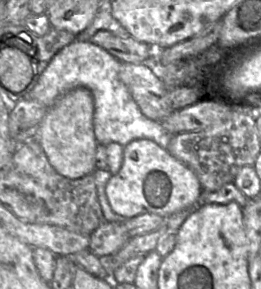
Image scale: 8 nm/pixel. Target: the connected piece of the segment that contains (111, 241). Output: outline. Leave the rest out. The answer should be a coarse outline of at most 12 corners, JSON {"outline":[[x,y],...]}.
{"outline":[[104,222],[89,250],[108,257],[129,240],[123,222]]}

